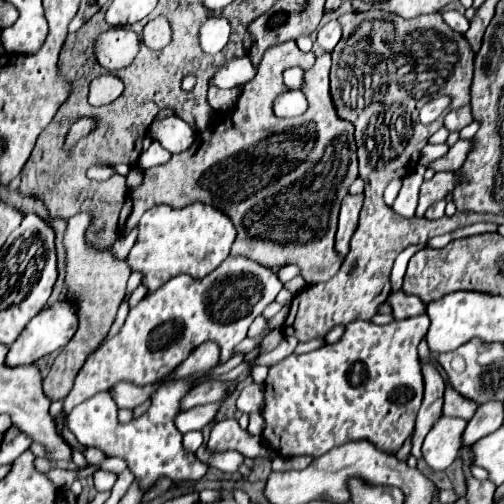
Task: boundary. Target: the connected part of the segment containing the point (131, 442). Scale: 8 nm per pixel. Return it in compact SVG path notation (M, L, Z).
M193 374L181 380L161 384L151 394L149 412L145 412L137 420L131 420L129 424L117 422L117 404L113 402L109 392L101 392L73 408L73 412L67 416L67 426L83 446L97 446L107 456L121 456L127 462L129 470L135 474L139 488L145 492L149 492L161 478L169 478L171 482L197 482L205 476L207 464L203 464L195 454L183 448L181 432L177 432L173 418L175 414L179 414L179 400L187 394L187 390L193 388L195 380L201 376L203 374Z

